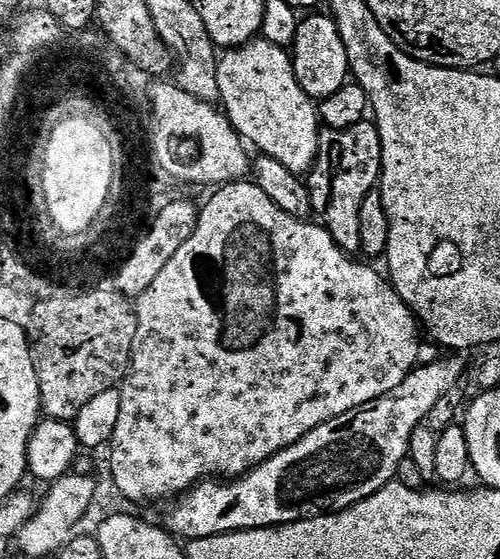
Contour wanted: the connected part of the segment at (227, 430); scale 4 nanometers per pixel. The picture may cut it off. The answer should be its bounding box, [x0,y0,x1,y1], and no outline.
[110,182,422,500]

